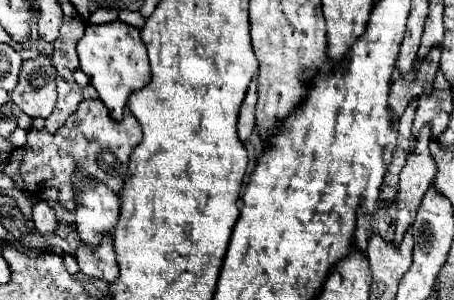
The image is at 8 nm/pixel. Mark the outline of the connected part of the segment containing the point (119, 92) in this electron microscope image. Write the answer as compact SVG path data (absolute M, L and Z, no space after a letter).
M111 21L103 25L87 25L85 35L77 45L77 55L81 61L81 71L89 77L91 85L97 89L99 99L109 109L109 117L113 121L121 121L129 95L145 87L151 79L147 51L139 37L139 29L121 21Z

